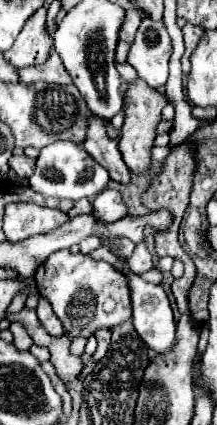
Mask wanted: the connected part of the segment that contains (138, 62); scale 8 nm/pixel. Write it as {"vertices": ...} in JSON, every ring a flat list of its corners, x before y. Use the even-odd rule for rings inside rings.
{"vertices":[[145,18,135,34,135,42,129,50,127,62,151,88,159,88,165,86,169,76,167,64,171,50,171,36,165,24]]}

